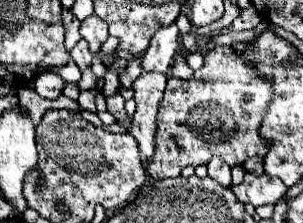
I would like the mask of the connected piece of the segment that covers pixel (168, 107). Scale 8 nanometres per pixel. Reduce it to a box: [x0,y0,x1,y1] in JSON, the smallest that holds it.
[146,45,274,179]

